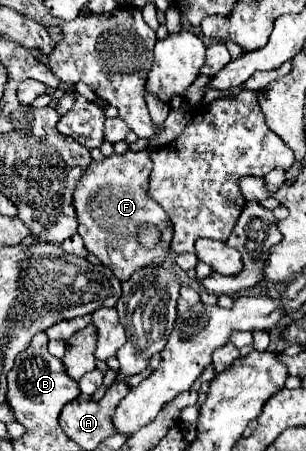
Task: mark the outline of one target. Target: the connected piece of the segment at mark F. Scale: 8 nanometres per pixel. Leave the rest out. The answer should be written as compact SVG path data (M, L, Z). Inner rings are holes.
M154 145L148 149L140 153L114 153L104 161L92 161L90 169L82 175L82 181L78 181L78 189L74 189L74 211L78 213L78 229L84 247L110 267L120 281L126 281L142 267L162 265L172 241L172 223L166 211L148 197L148 175L152 171L150 153L154 151ZM142 225L162 227L162 239L154 249L146 249L138 243L138 227Z

